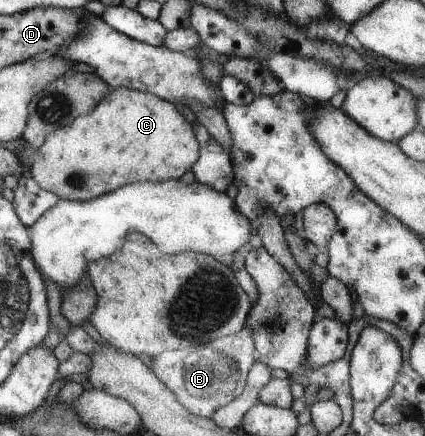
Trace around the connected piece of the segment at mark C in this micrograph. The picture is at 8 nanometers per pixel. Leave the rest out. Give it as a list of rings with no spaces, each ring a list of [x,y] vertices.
[[[116,88],[90,113],[79,115],[70,125],[48,134],[43,144],[37,147],[29,170],[42,189],[55,193],[60,199],[88,201],[134,181],[179,180],[198,161],[199,149],[193,125],[173,103],[140,90]]]

